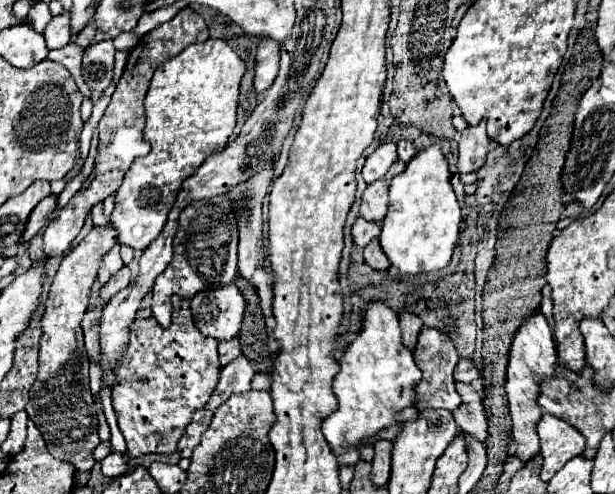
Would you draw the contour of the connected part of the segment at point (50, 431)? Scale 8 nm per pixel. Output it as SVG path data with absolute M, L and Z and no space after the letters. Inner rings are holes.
M112 224L108 226L92 226L92 230L86 234L86 238L72 246L70 252L60 262L58 272L54 274L54 280L50 284L50 292L46 298L44 314L40 318L40 348L38 348L38 376L36 382L30 388L30 400L26 404L26 412L30 420L36 424L36 428L42 432L48 452L52 456L58 456L62 460L68 460L74 464L76 470L90 470L94 466L92 452L100 444L98 440L98 418L96 418L96 406L90 394L90 382L88 382L88 356L84 352L84 336L82 336L82 316L88 306L88 294L98 274L98 260L104 252L108 252L118 242L118 232Z

